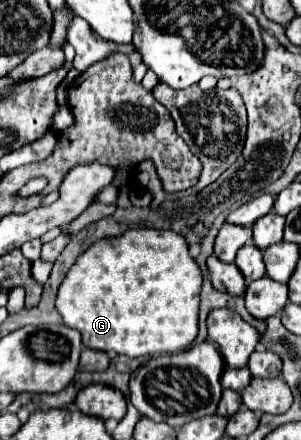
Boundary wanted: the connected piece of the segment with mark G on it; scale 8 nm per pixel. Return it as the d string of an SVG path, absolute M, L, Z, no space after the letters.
M131 229L121 237L101 239L91 245L63 279L55 305L63 323L81 333L85 347L127 357L153 357L159 353L179 353L193 343L199 331L201 285L201 269L189 255L183 235L159 229Z

